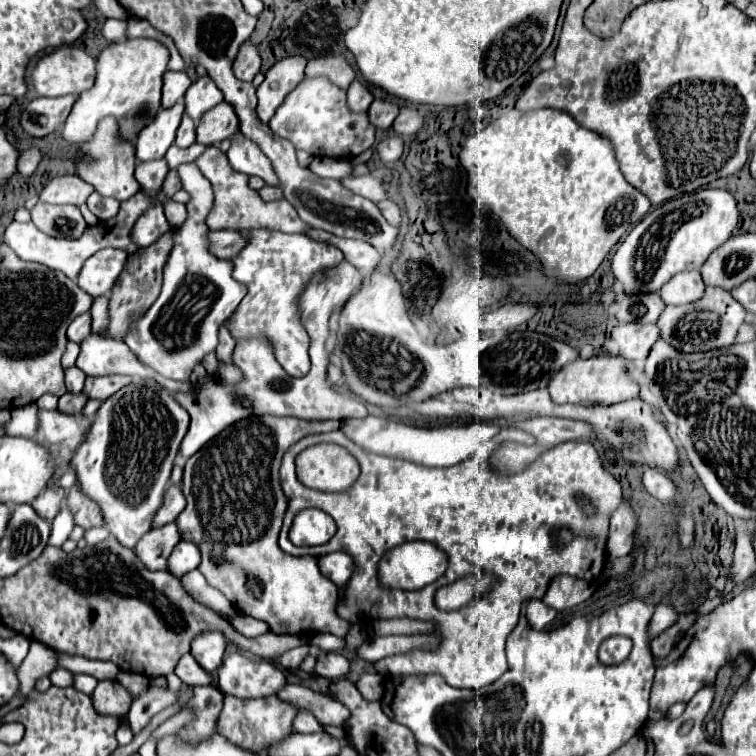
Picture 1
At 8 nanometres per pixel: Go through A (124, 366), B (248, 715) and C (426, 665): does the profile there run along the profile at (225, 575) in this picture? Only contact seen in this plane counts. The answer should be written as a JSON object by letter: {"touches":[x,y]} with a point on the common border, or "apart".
{"A":"apart","B":"apart","C":{"touches":[286,496]}}

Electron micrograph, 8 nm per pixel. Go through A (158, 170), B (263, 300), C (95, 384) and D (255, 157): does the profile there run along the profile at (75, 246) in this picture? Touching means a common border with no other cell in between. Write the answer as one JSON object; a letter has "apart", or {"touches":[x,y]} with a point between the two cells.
{"A":{"touches":[148,194]},"B":"apart","C":"apart","D":"apart"}

